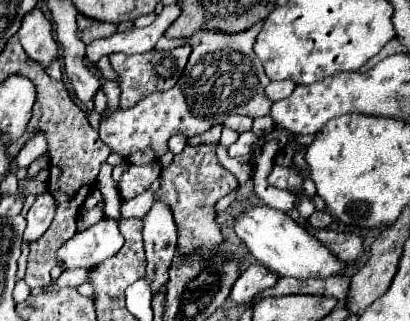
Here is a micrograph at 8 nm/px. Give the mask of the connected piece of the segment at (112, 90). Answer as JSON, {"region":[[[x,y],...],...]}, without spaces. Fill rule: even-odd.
{"region":[[[105,80],[105,84],[102,85],[102,89],[107,98],[107,107],[102,112],[102,119],[110,116],[110,114],[118,110],[120,102],[121,89],[118,84],[113,81]]]}

